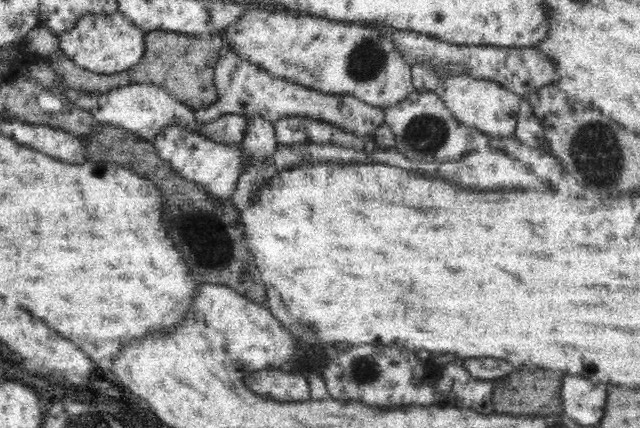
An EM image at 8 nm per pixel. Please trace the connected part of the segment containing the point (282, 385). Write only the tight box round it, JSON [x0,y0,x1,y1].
[246,369,310,401]

